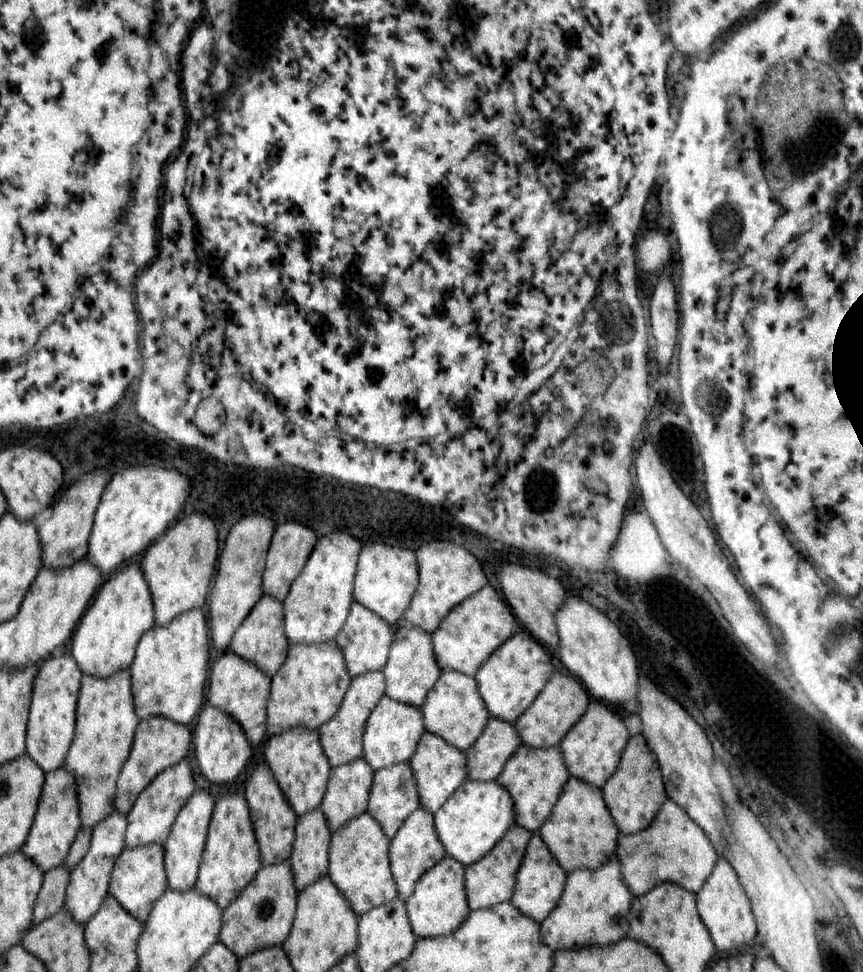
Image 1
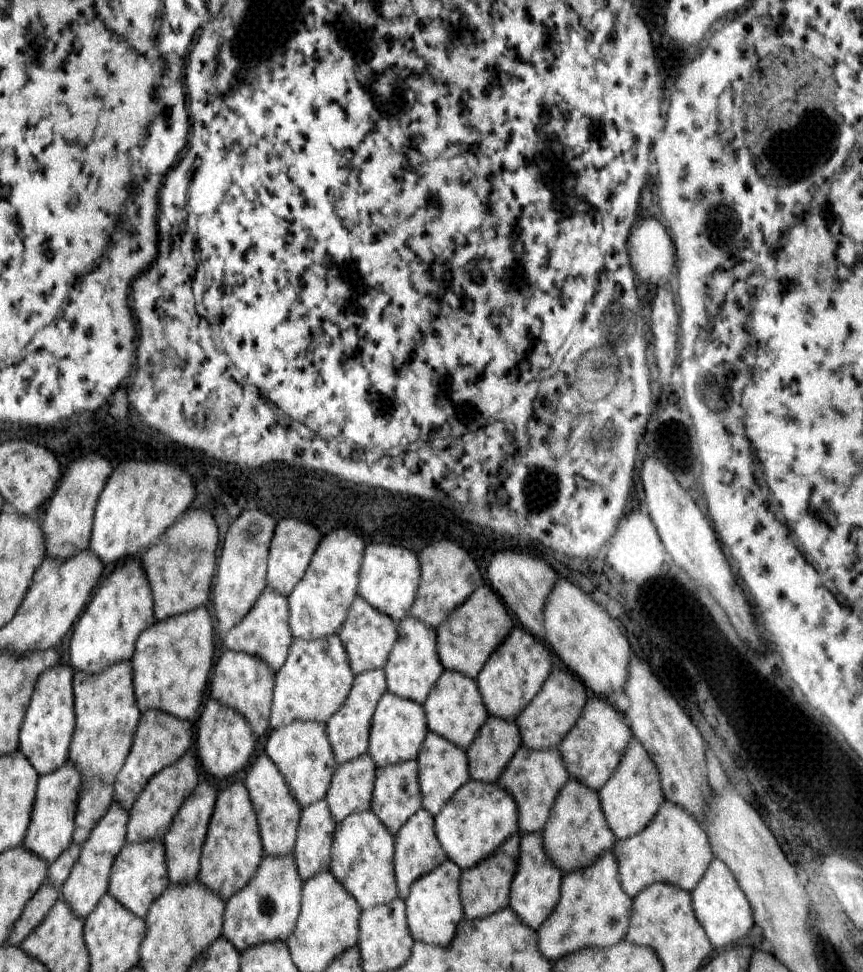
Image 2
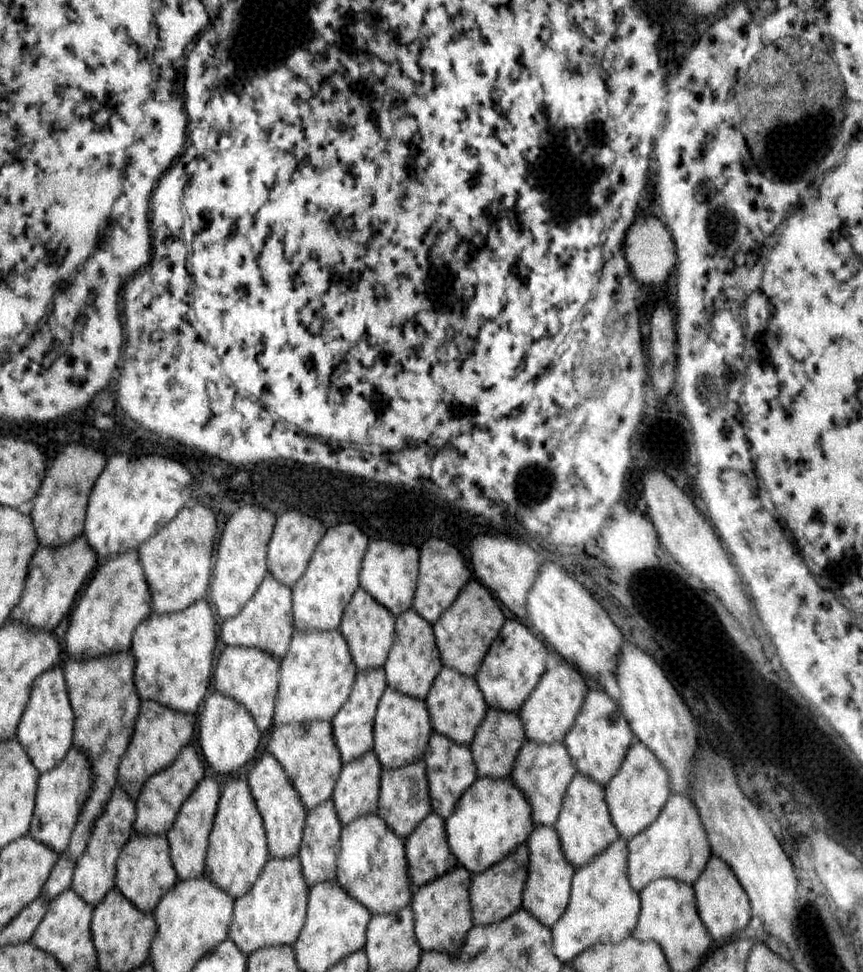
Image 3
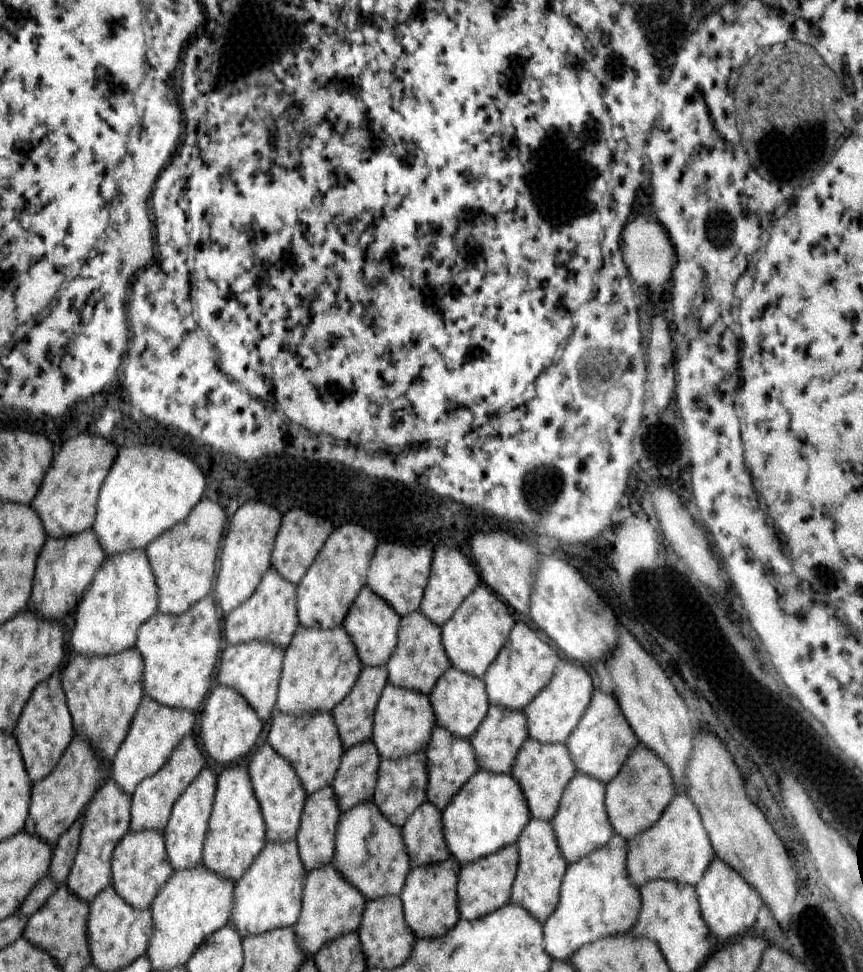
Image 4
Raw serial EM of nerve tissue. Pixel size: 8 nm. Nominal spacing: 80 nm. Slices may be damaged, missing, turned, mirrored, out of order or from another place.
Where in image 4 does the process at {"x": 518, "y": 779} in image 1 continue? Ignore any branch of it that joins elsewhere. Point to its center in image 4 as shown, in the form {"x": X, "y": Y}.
{"x": 545, "y": 770}

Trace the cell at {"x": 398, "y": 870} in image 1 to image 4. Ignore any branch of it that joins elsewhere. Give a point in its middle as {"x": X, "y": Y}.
{"x": 424, "y": 834}

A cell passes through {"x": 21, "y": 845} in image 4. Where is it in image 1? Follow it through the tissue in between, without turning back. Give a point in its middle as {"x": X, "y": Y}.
{"x": 15, "y": 881}

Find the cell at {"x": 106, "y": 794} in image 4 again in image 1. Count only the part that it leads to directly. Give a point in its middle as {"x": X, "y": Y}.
{"x": 88, "y": 887}

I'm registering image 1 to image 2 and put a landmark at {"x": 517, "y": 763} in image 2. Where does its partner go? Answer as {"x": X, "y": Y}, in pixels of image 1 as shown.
{"x": 521, "y": 758}

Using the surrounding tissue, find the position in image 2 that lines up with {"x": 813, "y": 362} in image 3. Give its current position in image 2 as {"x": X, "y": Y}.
{"x": 812, "y": 362}

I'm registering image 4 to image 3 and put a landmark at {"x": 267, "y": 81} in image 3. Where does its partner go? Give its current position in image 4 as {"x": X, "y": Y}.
{"x": 264, "y": 78}

